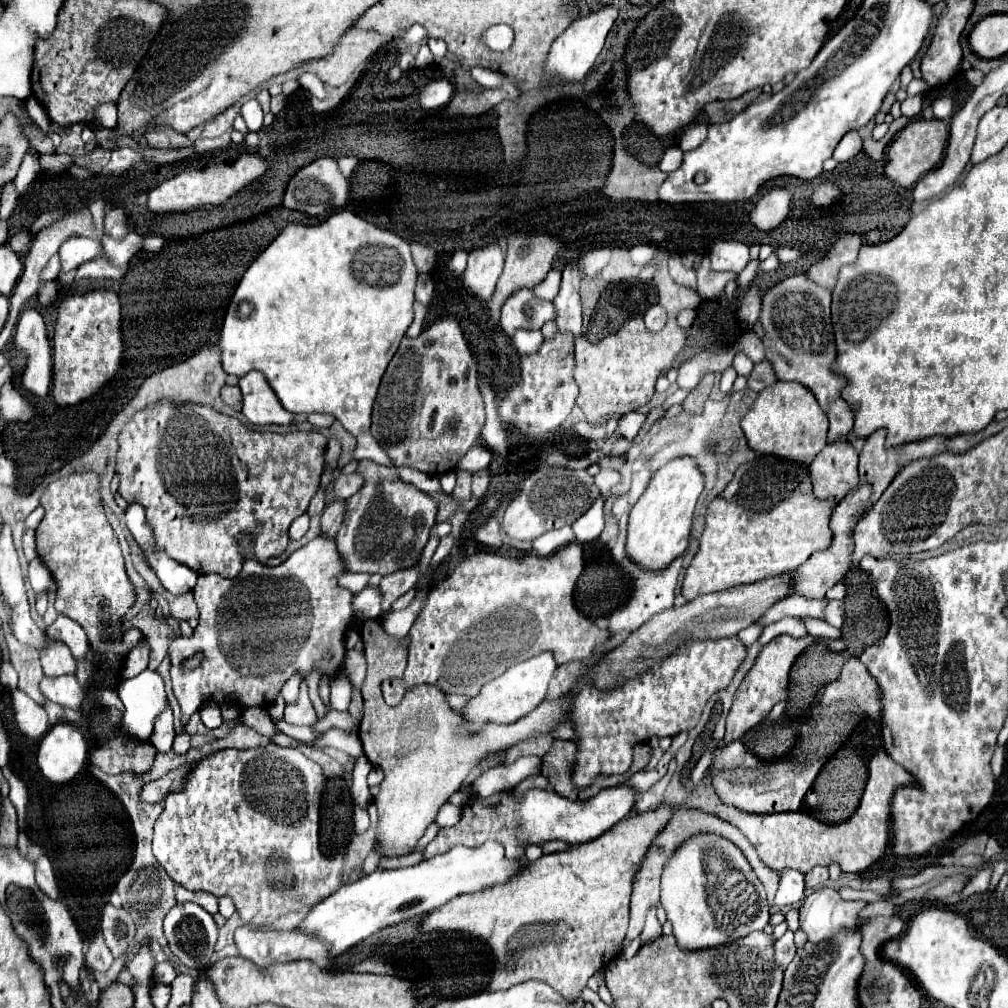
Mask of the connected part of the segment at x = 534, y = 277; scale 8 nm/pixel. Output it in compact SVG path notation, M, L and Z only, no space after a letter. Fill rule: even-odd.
M513 234L509 238L509 246L507 246L507 256L505 256L505 268L503 274L499 276L497 282L497 290L491 298L491 302L487 302L487 312L493 324L499 324L499 312L505 304L505 300L521 288L535 288L539 282L543 282L543 278L547 276L547 272L553 266L553 258L559 250L561 242L549 234Z

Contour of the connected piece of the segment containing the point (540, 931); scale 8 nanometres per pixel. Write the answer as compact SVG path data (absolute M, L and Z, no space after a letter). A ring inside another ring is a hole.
M665 804L659 810L629 816L619 822L619 826L613 826L607 834L587 844L569 846L565 852L541 856L539 860L531 862L531 874L523 874L523 878L515 878L515 882L509 882L507 886L495 886L491 890L483 890L481 894L461 894L459 898L453 898L439 910L429 912L421 926L423 930L467 932L469 936L489 944L495 960L499 960L503 954L505 966L497 966L493 970L487 990L507 990L525 980L543 980L561 994L579 998L579 990L587 984L587 980L617 958L629 926L629 902L635 874L649 846L667 826L673 812L675 806Z

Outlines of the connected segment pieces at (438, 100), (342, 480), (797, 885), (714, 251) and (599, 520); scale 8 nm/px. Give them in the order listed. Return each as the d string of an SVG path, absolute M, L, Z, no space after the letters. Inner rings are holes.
M447 78L431 80L431 82L421 88L419 92L419 104L425 110L437 110L443 108L451 96L453 96L453 84Z
M353 472L353 474L341 474L341 476L333 482L333 492L335 492L335 498L345 500L345 498L353 496L361 486L363 486L361 474L357 474L357 472Z
M787 870L779 878L779 890L775 896L775 904L779 906L779 900L791 900L791 898L803 898L805 892L805 876L799 870Z
M721 240L713 244L709 258L713 272L723 272L723 270L741 272L749 262L749 246L743 242Z
M599 498L577 522L573 524L573 532L577 536L577 542L591 542L597 540L603 532L605 520L603 520L603 498Z

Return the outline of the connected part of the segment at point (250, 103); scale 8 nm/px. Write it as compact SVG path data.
M251 98L251 100L247 100L243 104L241 116L245 118L249 130L255 130L257 132L263 126L263 112L261 112L261 106L259 106L259 102L255 98Z

